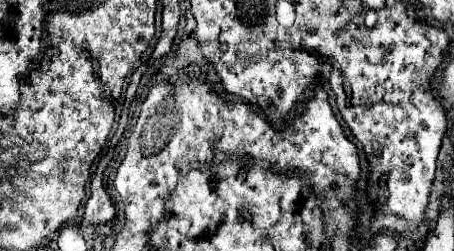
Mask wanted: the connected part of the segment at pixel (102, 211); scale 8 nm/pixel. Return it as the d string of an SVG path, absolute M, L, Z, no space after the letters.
M110 144L109 151L106 155L111 157L102 157L99 161L101 165L97 166L97 169L91 179L89 199L85 203L85 215L83 215L80 227L87 226L89 224L105 224L109 223L113 217L115 217L115 209L113 209L113 203L105 189L103 183L103 175L106 167L113 158L115 145Z

